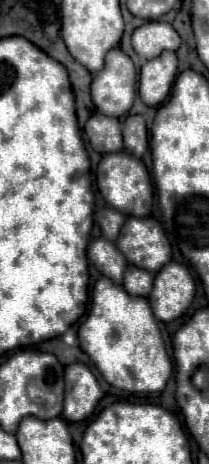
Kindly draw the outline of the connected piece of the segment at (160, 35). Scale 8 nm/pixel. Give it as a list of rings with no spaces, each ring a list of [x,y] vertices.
[[[160,21],[146,23],[132,35],[132,47],[144,59],[154,59],[162,51],[176,51],[180,43],[180,35],[174,31],[174,27]]]

